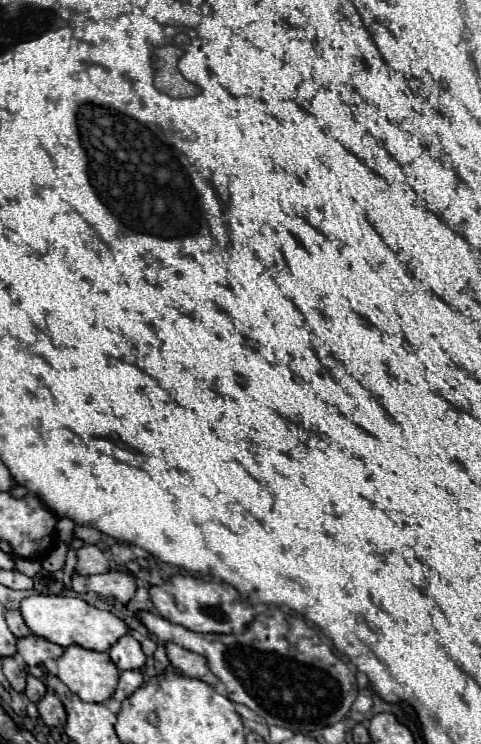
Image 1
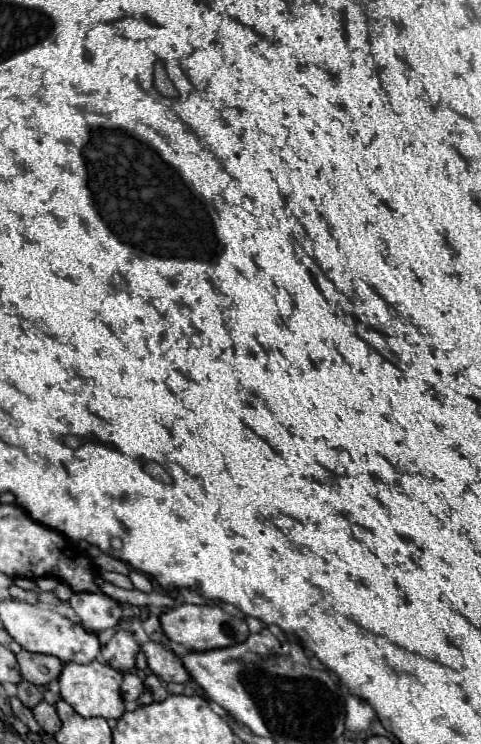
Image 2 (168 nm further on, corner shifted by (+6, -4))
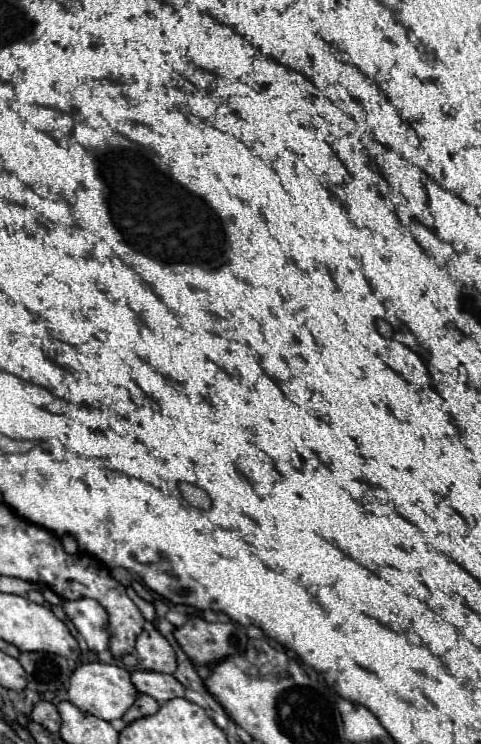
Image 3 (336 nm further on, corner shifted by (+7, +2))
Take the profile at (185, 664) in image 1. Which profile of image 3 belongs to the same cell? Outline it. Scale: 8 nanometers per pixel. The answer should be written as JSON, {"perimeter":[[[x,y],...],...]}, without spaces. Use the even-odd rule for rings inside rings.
{"perimeter":[[[144,629],[136,637],[136,659],[142,669],[158,673],[176,671],[176,655],[172,645],[158,633],[158,629]]]}

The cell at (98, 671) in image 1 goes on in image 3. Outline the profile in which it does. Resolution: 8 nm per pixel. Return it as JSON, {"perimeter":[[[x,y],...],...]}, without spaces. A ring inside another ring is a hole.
{"perimeter":[[[84,663],[80,665],[72,677],[70,677],[70,687],[68,687],[68,699],[84,713],[90,713],[98,719],[104,721],[114,721],[120,719],[136,701],[138,691],[130,681],[130,671],[118,665],[108,665],[108,663]]]}

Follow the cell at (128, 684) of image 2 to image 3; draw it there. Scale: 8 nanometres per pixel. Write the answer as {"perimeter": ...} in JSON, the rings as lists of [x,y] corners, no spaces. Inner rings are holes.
{"perimeter":[[[140,669],[132,673],[132,683],[140,693],[154,697],[158,703],[166,703],[174,697],[184,697],[184,685],[168,673]]]}

